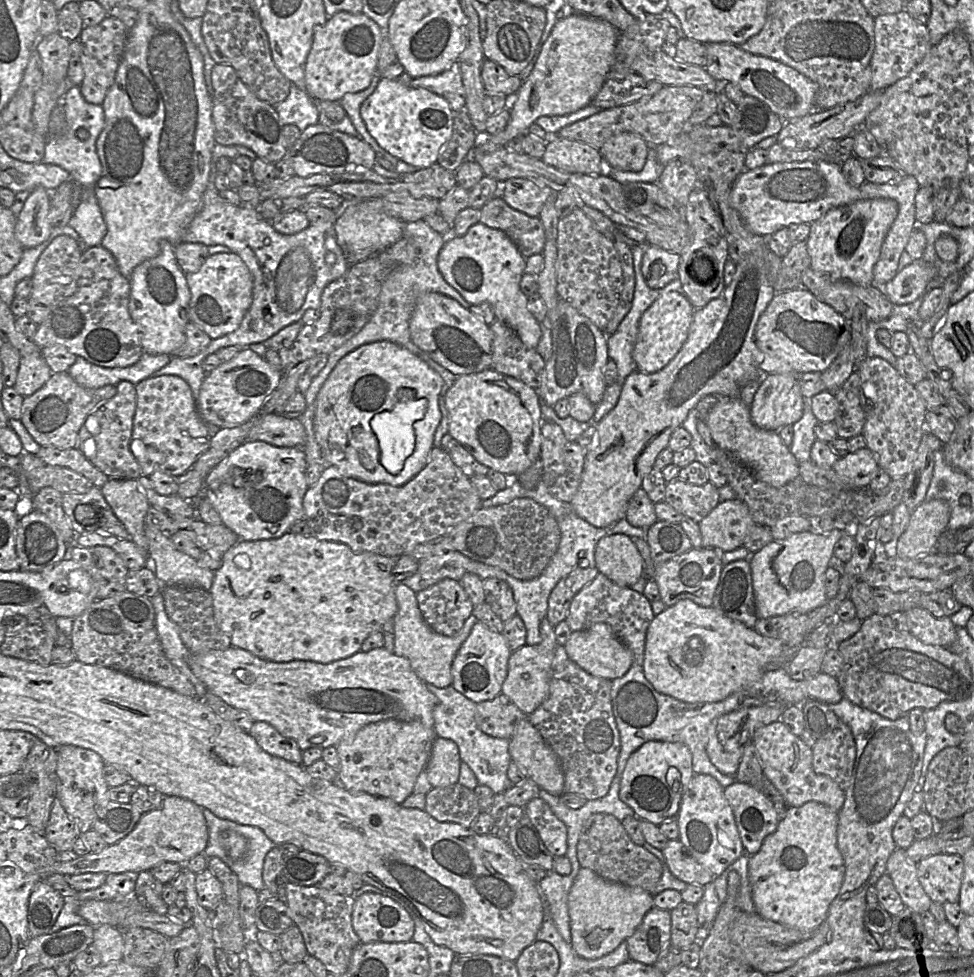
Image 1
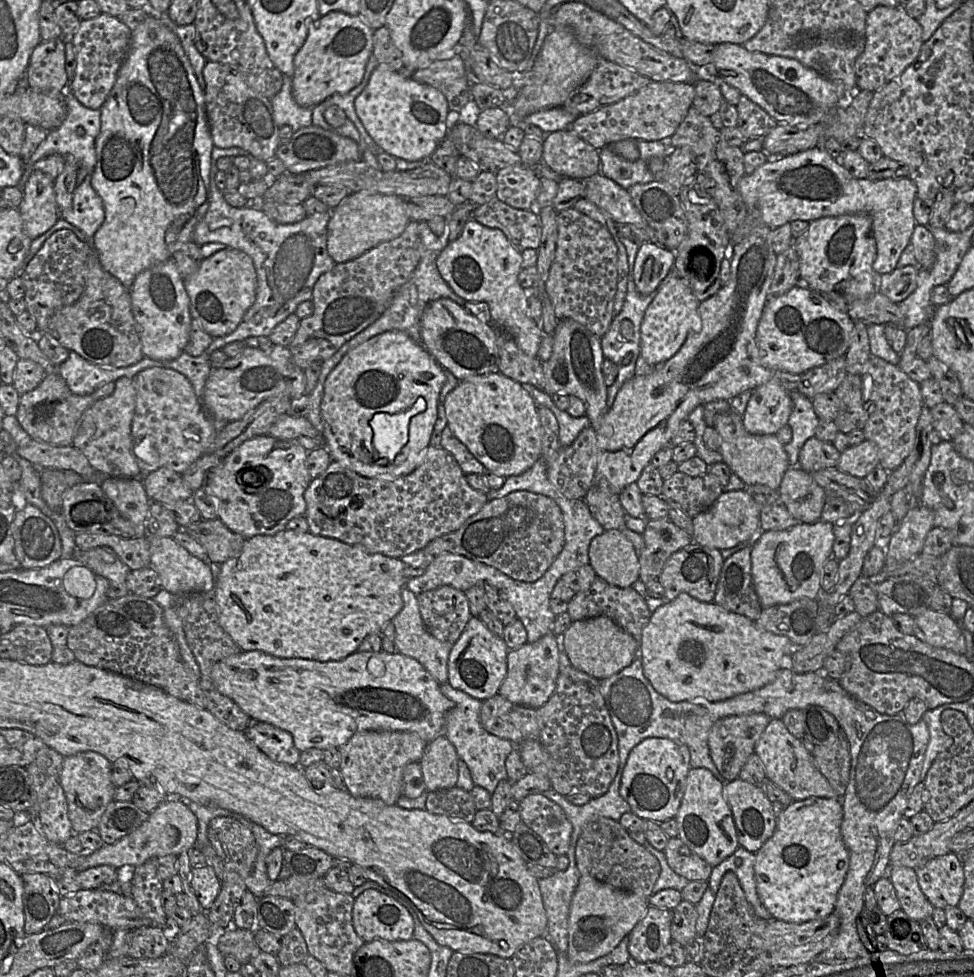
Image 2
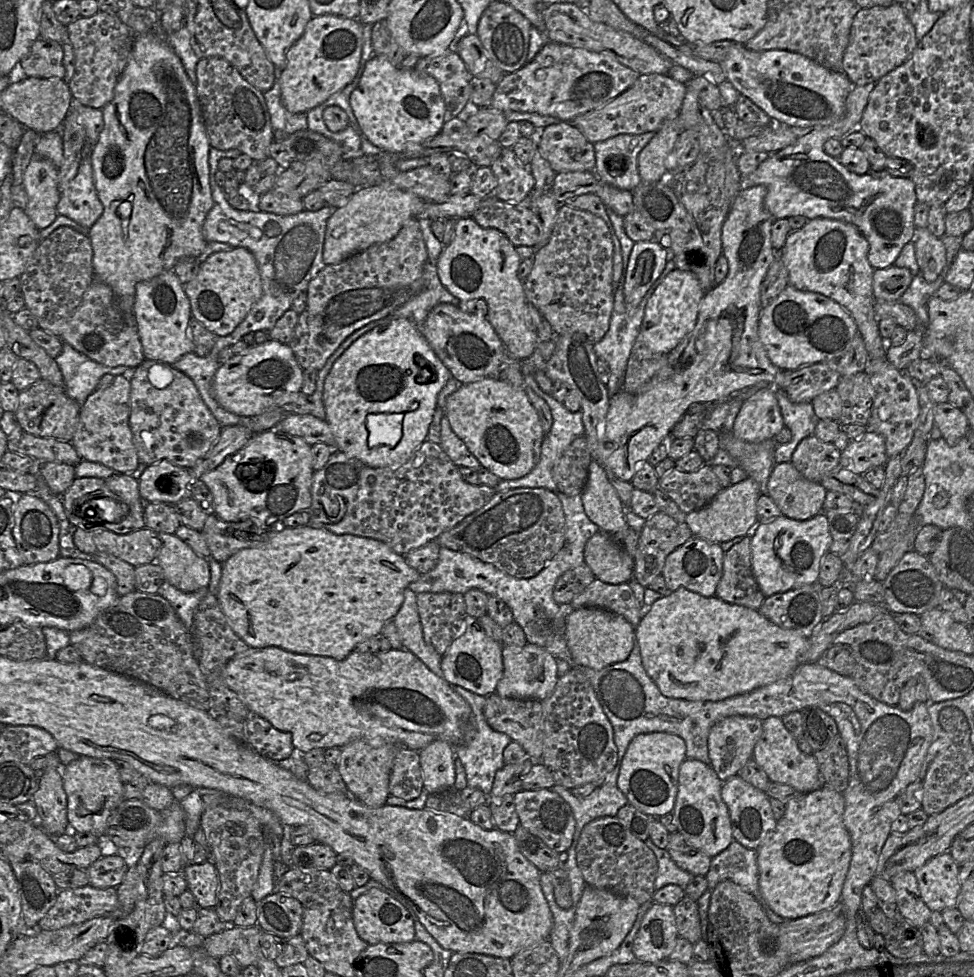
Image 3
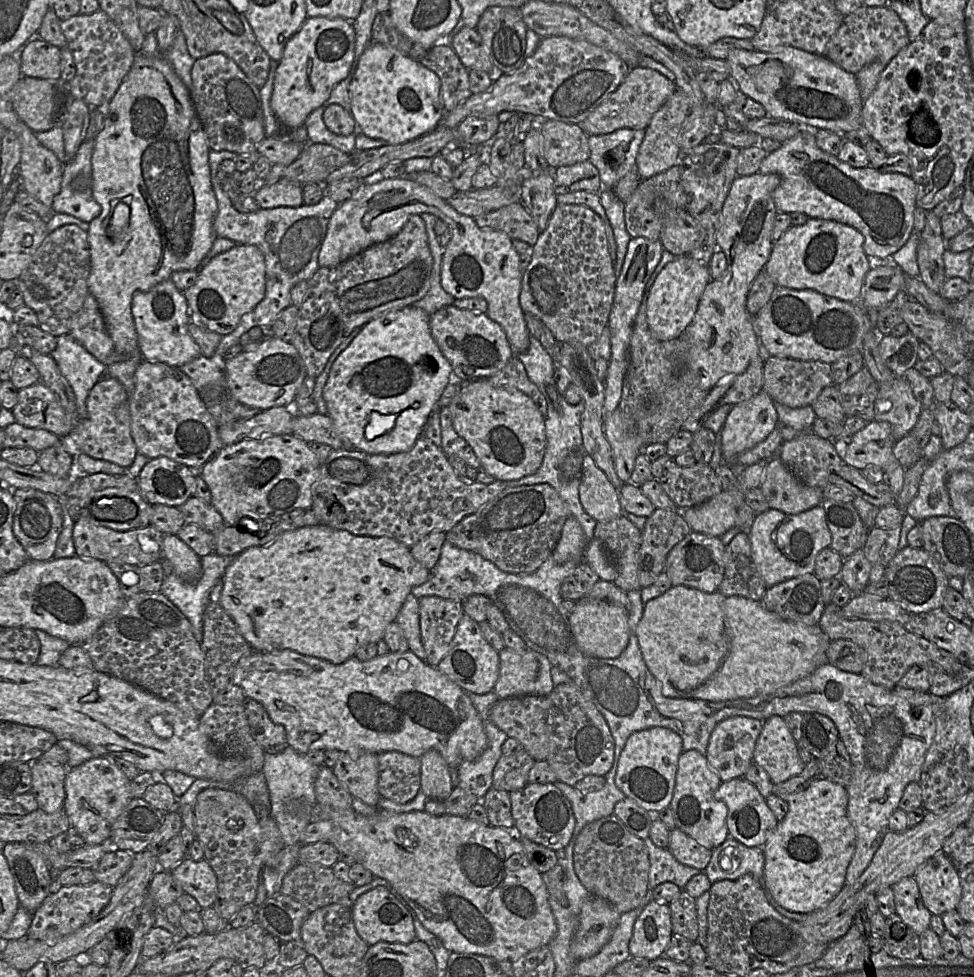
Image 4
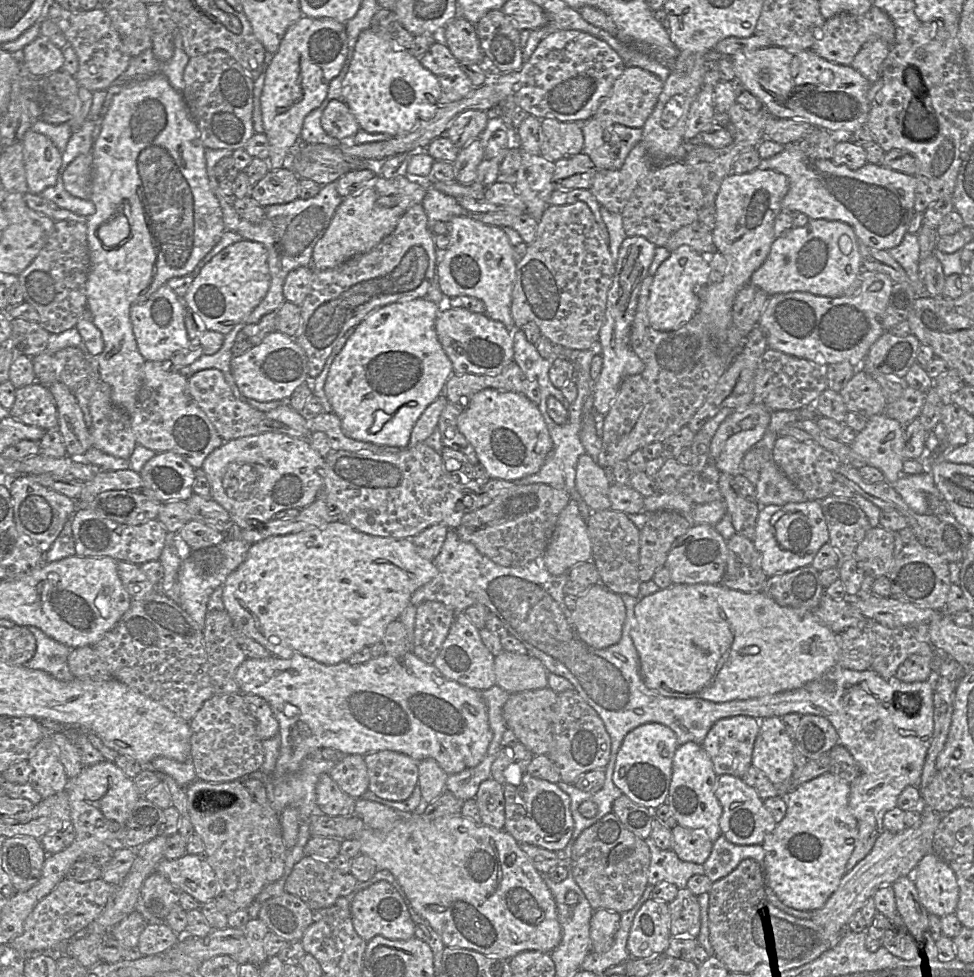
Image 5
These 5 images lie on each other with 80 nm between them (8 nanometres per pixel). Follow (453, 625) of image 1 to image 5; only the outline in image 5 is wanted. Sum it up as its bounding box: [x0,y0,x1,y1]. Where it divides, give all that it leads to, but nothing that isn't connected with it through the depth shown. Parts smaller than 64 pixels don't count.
[413,601,456,664]

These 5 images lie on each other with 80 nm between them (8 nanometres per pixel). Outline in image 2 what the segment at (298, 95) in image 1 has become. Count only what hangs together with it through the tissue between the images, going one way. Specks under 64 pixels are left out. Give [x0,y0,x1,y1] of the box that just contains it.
[270,76,312,131]

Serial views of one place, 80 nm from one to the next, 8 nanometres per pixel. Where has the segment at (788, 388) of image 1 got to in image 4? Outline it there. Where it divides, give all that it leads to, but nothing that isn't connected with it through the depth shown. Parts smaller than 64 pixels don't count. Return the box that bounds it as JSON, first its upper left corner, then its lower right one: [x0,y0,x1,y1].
[719,392,780,463]

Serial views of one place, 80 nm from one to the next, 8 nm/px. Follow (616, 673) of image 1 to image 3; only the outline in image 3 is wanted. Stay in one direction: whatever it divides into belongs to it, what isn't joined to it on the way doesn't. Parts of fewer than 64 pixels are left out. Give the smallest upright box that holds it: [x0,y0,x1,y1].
[565,607,636,670]

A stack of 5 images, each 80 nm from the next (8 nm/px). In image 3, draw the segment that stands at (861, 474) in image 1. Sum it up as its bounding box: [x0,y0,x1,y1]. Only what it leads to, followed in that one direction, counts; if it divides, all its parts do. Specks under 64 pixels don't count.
[840,430,887,475]

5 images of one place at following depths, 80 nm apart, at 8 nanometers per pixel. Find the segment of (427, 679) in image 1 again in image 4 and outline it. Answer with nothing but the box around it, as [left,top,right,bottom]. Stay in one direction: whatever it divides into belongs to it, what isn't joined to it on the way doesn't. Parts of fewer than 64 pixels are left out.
[395,593,426,660]

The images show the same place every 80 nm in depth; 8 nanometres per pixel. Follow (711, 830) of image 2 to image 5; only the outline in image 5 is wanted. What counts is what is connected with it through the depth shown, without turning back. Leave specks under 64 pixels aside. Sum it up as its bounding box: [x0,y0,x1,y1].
[666,741,722,842]

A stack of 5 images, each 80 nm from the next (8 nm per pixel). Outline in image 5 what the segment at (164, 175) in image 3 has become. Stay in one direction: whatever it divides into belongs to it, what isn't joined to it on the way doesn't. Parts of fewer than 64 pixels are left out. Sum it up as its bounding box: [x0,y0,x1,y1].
[86,75,225,415]

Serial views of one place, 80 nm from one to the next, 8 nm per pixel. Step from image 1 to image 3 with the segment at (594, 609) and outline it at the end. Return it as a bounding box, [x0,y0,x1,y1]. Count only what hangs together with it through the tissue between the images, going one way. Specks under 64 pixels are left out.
[570,579,644,628]

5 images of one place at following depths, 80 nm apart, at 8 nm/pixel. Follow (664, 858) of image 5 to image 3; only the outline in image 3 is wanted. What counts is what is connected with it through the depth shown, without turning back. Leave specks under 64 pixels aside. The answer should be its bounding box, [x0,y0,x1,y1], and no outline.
[644,837,694,890]

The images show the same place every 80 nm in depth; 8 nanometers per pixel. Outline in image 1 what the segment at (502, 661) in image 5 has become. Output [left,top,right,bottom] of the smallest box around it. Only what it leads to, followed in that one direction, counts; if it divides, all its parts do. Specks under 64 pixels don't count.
[501,617,558,715]

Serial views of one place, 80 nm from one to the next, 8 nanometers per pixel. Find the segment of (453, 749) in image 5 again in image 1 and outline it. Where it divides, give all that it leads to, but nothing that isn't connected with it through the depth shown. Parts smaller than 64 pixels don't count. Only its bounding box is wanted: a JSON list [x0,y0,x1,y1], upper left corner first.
[189,646,438,751]

